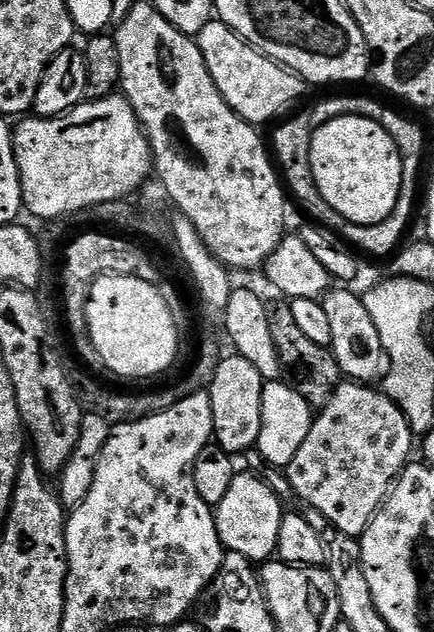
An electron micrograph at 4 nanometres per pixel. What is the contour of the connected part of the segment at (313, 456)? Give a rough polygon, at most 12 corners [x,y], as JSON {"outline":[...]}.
{"outline":[[338,383],[289,487],[360,537],[415,451],[384,390]]}

